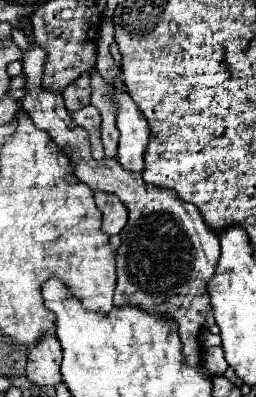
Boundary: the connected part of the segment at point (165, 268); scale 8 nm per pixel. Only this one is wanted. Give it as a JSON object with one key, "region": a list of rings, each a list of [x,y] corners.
{"region":[[[23,20],[23,32],[31,40],[31,48],[23,54],[23,74],[27,78],[25,96],[21,106],[29,112],[37,128],[45,128],[49,136],[61,146],[73,160],[75,176],[87,186],[105,186],[107,192],[117,194],[129,208],[129,220],[123,228],[121,246],[115,254],[117,260],[117,288],[115,304],[133,304],[149,312],[161,312],[179,324],[179,336],[183,342],[183,354],[187,364],[201,364],[201,346],[197,342],[199,330],[205,326],[205,318],[211,312],[207,282],[215,274],[219,262],[219,238],[203,222],[199,210],[193,204],[181,202],[173,190],[157,188],[143,182],[141,176],[127,172],[117,160],[93,160],[87,130],[71,120],[69,110],[63,104],[61,94],[43,88],[43,64],[45,52],[33,42],[31,22]]]}

